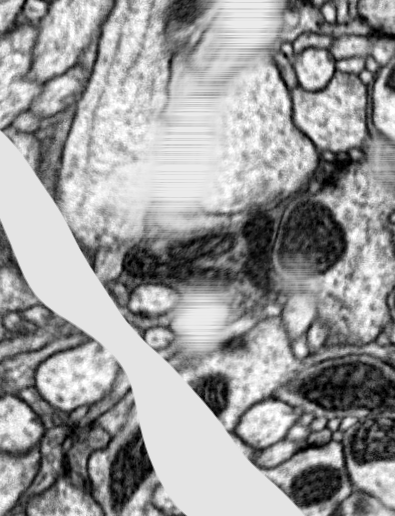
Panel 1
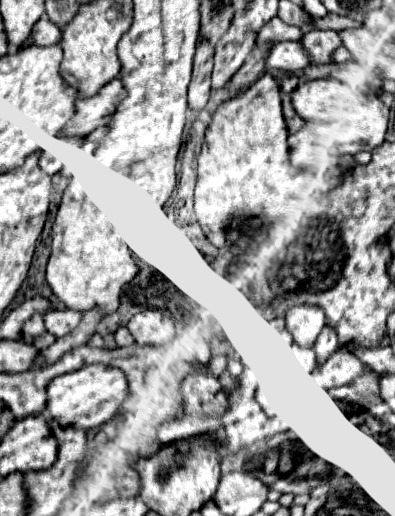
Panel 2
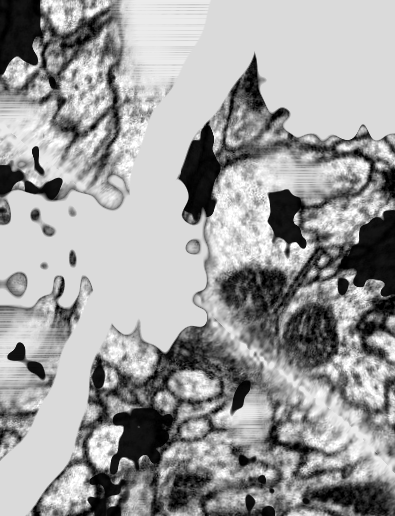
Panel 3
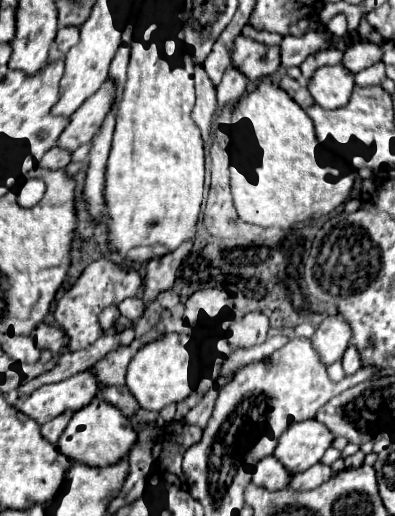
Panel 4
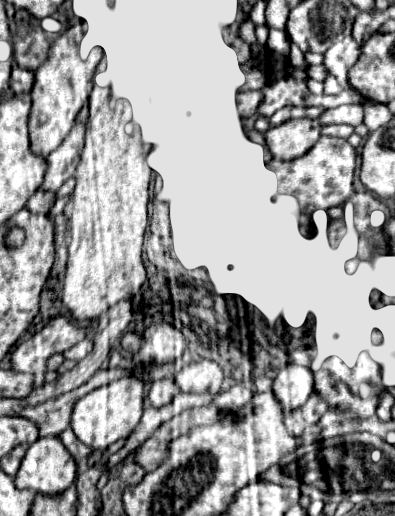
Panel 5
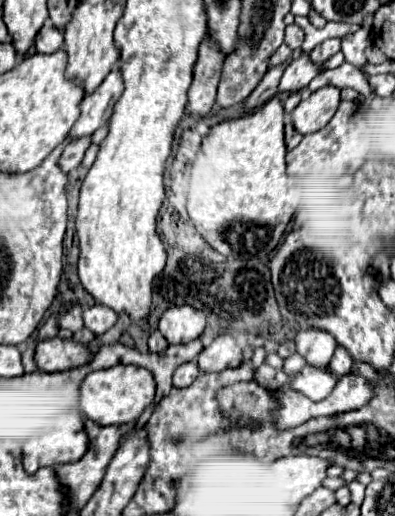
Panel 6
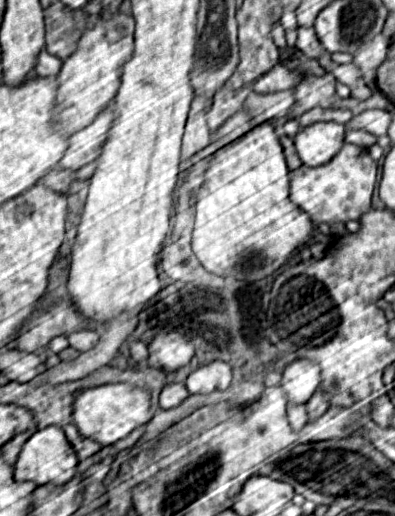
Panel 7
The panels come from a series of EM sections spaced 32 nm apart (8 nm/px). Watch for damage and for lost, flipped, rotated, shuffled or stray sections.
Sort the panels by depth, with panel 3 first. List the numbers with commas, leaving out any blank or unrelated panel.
3, 6, 2, 7, 5, 1, 4

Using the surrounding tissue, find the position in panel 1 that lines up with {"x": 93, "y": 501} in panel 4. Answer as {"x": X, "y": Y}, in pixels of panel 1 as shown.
{"x": 8, "y": 490}

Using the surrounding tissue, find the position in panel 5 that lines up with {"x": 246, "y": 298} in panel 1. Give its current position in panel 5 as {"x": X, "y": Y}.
{"x": 235, "y": 368}

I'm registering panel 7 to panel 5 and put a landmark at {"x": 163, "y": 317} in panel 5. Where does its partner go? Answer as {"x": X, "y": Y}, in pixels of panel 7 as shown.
{"x": 172, "y": 329}

